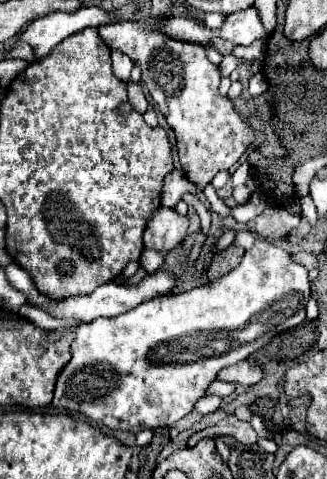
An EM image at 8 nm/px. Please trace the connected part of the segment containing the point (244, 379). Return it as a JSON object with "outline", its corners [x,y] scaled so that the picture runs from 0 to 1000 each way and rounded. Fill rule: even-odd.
{"outline":[[[734,754],[728,762],[679,770],[661,783],[661,791],[685,795],[685,800],[722,800],[740,808],[765,808],[765,804],[783,804],[801,791],[801,783],[807,783],[801,770],[777,770],[758,762],[758,754]]]}

